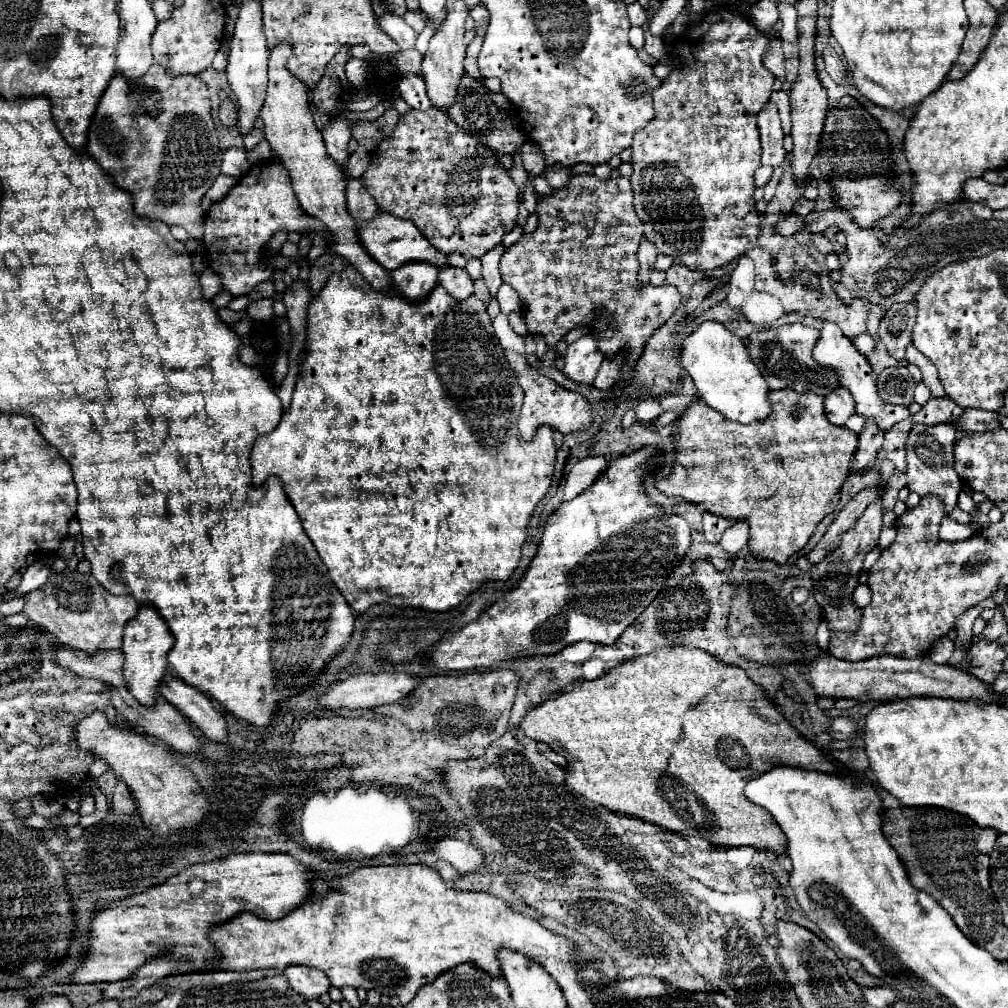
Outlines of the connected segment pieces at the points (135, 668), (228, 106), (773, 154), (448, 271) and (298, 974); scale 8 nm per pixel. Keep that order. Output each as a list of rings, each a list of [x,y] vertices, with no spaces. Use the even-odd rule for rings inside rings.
[[[140,608],[138,616],[130,620],[124,628],[124,646],[122,652],[126,656],[124,660],[124,680],[130,688],[130,694],[144,706],[154,706],[160,692],[160,684],[164,682],[164,676],[168,674],[168,650],[174,646],[172,632],[160,618],[160,614],[154,608]]]
[[[232,100],[222,102],[222,106],[220,106],[220,122],[222,122],[222,126],[232,128],[232,126],[236,126],[236,120],[238,120],[238,116],[236,116],[236,106],[232,104]]]
[[[768,102],[764,110],[760,110],[756,124],[760,132],[760,142],[762,142],[762,164],[772,168],[782,164],[786,160],[786,150],[782,146],[784,132],[782,132],[778,108],[774,102]]]
[[[442,268],[438,272],[438,284],[444,286],[444,290],[448,290],[448,294],[452,294],[452,298],[456,298],[458,302],[472,296],[474,292],[474,282],[464,268]]]
[[[288,966],[284,970],[284,976],[290,982],[290,988],[302,994],[306,1000],[320,998],[322,994],[328,992],[330,982],[328,976],[322,970],[316,968],[306,968],[306,966]]]

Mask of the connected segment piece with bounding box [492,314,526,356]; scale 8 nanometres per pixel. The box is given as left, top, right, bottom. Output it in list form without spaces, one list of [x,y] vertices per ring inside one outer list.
[[[498,314],[492,320],[492,324],[494,324],[494,332],[496,332],[496,336],[498,336],[498,340],[500,340],[500,344],[502,344],[504,350],[512,350],[512,352],[522,354],[522,356],[526,354],[524,352],[524,338],[518,336],[512,330],[512,326],[508,324],[508,316],[506,314]]]

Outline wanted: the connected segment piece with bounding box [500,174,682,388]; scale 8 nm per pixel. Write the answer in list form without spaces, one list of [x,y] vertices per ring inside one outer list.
[[[578,174],[570,180],[566,188],[556,190],[552,196],[538,198],[538,228],[532,234],[522,236],[514,246],[510,246],[500,260],[502,280],[510,284],[522,302],[522,314],[530,336],[544,336],[548,348],[560,342],[572,328],[586,326],[598,340],[598,348],[606,358],[626,352],[626,360],[620,368],[620,378],[616,386],[624,388],[632,380],[636,360],[644,352],[648,338],[660,328],[680,306],[682,294],[670,286],[650,286],[638,284],[638,244],[644,236],[642,220],[634,212],[632,186],[628,178],[610,178],[606,182],[596,176]]]

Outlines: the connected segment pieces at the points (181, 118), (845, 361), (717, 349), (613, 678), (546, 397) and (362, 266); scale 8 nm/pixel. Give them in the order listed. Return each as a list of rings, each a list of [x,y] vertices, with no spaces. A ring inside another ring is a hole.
[[[158,64],[142,76],[140,84],[128,84],[124,78],[114,76],[94,114],[86,152],[114,178],[114,184],[120,190],[132,194],[132,204],[140,218],[152,218],[166,226],[182,226],[190,238],[202,240],[204,212],[200,200],[220,174],[222,150],[218,148],[218,132],[210,114],[208,88],[198,76],[172,78]]]
[[[824,322],[824,328],[820,330],[820,340],[814,346],[814,358],[822,366],[830,368],[840,378],[840,384],[852,392],[852,396],[856,400],[856,414],[862,416],[864,420],[876,422],[876,426],[880,426],[880,430],[890,430],[900,420],[910,418],[908,408],[904,408],[904,406],[892,406],[892,404],[886,404],[884,400],[880,400],[880,396],[876,392],[876,382],[872,378],[872,368],[870,368],[868,360],[842,334],[842,330],[838,328],[838,324]]]
[[[704,322],[688,338],[684,338],[678,362],[692,376],[702,400],[728,420],[750,424],[754,420],[768,418],[772,412],[772,404],[768,402],[770,388],[758,366],[748,356],[744,340],[734,336],[720,322]]]
[[[674,646],[674,648],[662,648],[658,652],[652,652],[648,656],[640,656],[640,658],[632,658],[622,662],[620,666],[612,668],[606,676],[594,680],[594,682],[582,682],[572,686],[568,692],[558,694],[556,698],[550,698],[538,706],[534,706],[522,720],[520,724],[522,732],[526,736],[530,736],[536,742],[558,742],[564,752],[562,756],[566,756],[568,766],[566,766],[566,782],[568,786],[582,794],[584,798],[612,810],[618,814],[626,814],[632,818],[640,818],[644,822],[656,824],[668,832],[676,832],[684,838],[690,836],[700,836],[700,838],[708,838],[714,846],[752,846],[756,850],[766,850],[766,852],[774,852],[774,854],[786,854],[786,838],[784,832],[780,830],[780,826],[776,824],[776,820],[772,818],[772,814],[768,814],[764,808],[748,802],[748,798],[744,796],[744,786],[758,778],[762,772],[768,772],[776,766],[792,766],[792,768],[804,768],[804,770],[816,770],[816,772],[826,772],[832,774],[838,770],[836,764],[832,764],[832,760],[828,760],[826,754],[822,754],[814,744],[810,744],[806,738],[802,738],[798,734],[798,730],[786,720],[782,708],[772,702],[764,688],[756,686],[742,668],[736,666],[728,666],[728,664],[718,664],[714,660],[714,656],[710,656],[704,650],[696,650],[696,648],[686,648],[686,646]]]
[[[530,366],[526,370],[526,374],[518,376],[518,382],[524,390],[524,404],[522,404],[522,412],[520,412],[520,420],[518,420],[518,430],[524,440],[532,440],[540,426],[550,426],[550,428],[558,430],[560,434],[572,434],[572,432],[580,432],[580,430],[586,430],[592,426],[590,404],[578,392],[564,390],[562,386],[558,386],[550,378],[544,378]]]
[[[280,44],[270,52],[270,62],[268,62],[268,92],[266,92],[266,104],[260,110],[260,118],[264,120],[264,134],[266,140],[270,142],[270,148],[280,154],[280,160],[284,168],[290,172],[292,188],[296,194],[296,200],[300,202],[302,210],[308,216],[318,218],[324,224],[324,230],[332,236],[328,248],[346,258],[360,274],[364,274],[364,280],[376,290],[384,290],[384,286],[390,286],[390,276],[388,272],[374,260],[370,254],[360,246],[358,232],[356,232],[356,222],[348,214],[346,206],[346,176],[344,170],[328,156],[324,140],[320,130],[314,126],[312,120],[312,110],[308,102],[308,92],[304,90],[304,82],[300,82],[296,76],[292,76],[286,70],[286,60],[292,54],[292,48],[288,44]],[[346,246],[350,248],[338,248]]]

